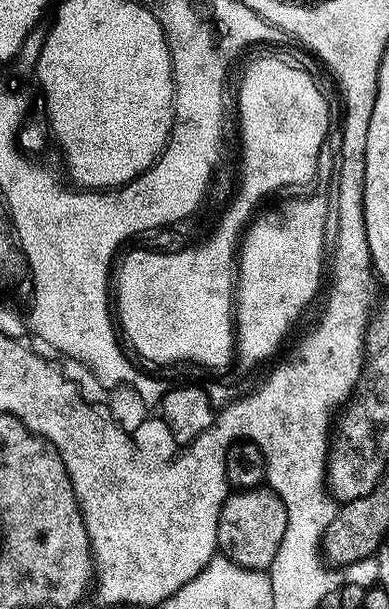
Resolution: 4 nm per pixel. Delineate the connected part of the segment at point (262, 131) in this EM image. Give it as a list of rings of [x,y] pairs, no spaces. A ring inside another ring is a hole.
[[[254,57],[249,64],[251,71],[246,76],[243,88],[243,100],[237,105],[237,116],[243,122],[243,138],[247,138],[246,189],[239,201],[226,216],[221,234],[217,234],[207,246],[200,250],[178,253],[171,251],[163,255],[136,253],[133,257],[133,270],[125,270],[125,286],[115,291],[114,304],[121,312],[123,326],[126,327],[126,345],[139,349],[147,359],[167,362],[171,358],[196,358],[199,362],[211,362],[211,366],[223,368],[223,362],[229,361],[229,352],[233,348],[233,328],[230,326],[228,307],[228,285],[230,275],[230,257],[237,245],[236,231],[246,218],[252,202],[268,190],[270,186],[293,182],[307,182],[311,170],[315,170],[315,154],[319,154],[319,142],[323,142],[323,130],[327,130],[327,106],[315,90],[316,75],[299,74],[291,66],[283,66],[281,60],[267,60]]]

